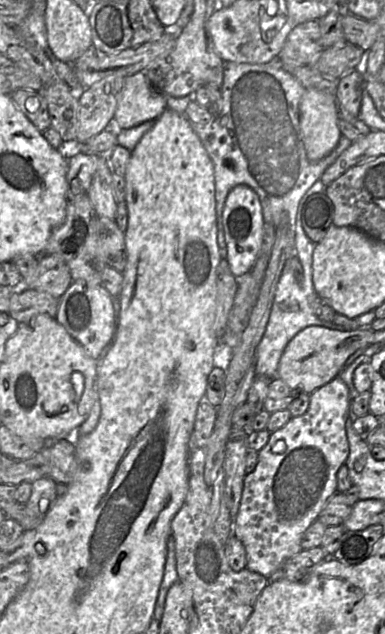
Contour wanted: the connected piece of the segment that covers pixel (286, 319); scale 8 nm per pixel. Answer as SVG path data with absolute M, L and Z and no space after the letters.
M317 181L306 192L301 201L301 204L298 207L298 212L295 218L295 251L296 257L299 259L303 268L303 276L302 280L299 280L293 270L282 270L281 276L276 286L269 320L254 356L254 366L257 377L264 377L270 380L278 378L278 366L286 346L290 340L304 328L309 326L320 326L332 330L339 330L341 328L339 325L335 325L332 322L320 320L315 316L309 305L309 296L316 292L312 281L313 251L316 244L308 238L303 229L301 222L301 210L306 198L315 193L325 194L326 187L327 186L324 185L321 181Z

